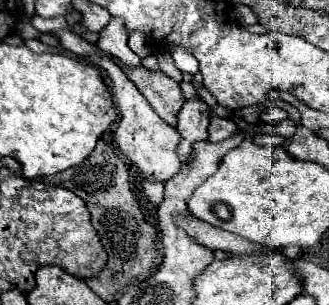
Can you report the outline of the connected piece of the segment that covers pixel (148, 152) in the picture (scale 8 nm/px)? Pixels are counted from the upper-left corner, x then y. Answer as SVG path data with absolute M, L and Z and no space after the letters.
M62 30L62 32L54 32L60 40L60 44L76 54L76 56L84 56L88 60L92 60L96 66L100 66L108 78L110 78L110 86L112 86L112 96L118 108L118 128L114 132L114 138L118 142L120 152L134 164L138 166L140 174L144 180L152 180L152 182L166 182L168 178L172 178L178 170L180 170L180 158L176 156L176 144L180 142L180 136L174 128L170 128L164 120L160 120L160 116L152 110L152 106L148 104L148 100L136 90L136 86L132 84L132 80L126 78L126 74L120 70L118 64L114 64L112 56L108 56L106 52L100 52L94 44L82 40L80 36Z

